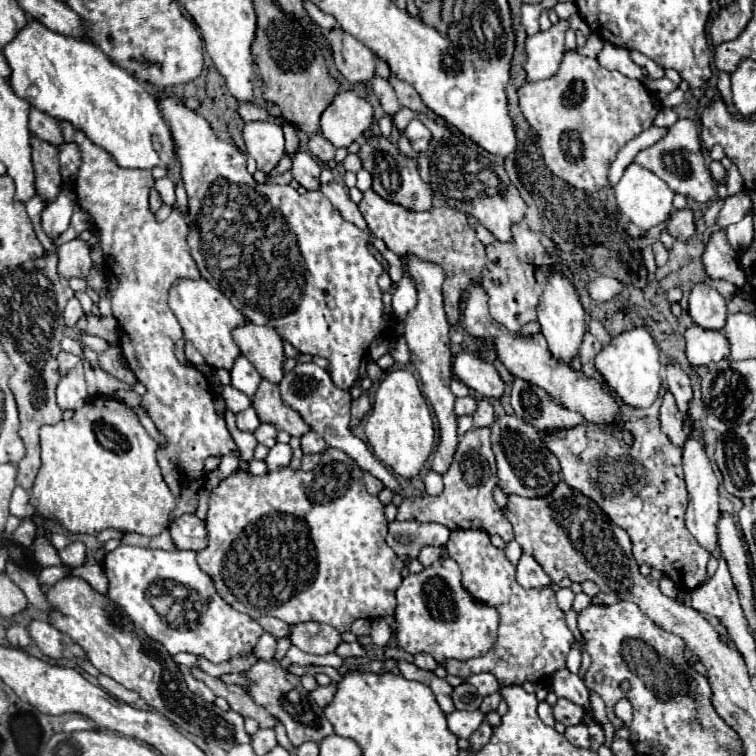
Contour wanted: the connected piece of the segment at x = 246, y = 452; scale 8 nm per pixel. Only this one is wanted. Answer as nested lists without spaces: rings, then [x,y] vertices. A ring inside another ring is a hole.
[[[226,409],[224,417],[226,417],[226,423],[228,423],[228,431],[230,431],[230,435],[234,437],[236,445],[238,445],[240,455],[242,455],[246,461],[254,461],[254,449],[256,449],[256,445],[258,445],[258,441],[254,439],[254,435],[252,435],[252,433],[238,431],[238,427],[236,427],[236,415],[234,415],[230,409]]]

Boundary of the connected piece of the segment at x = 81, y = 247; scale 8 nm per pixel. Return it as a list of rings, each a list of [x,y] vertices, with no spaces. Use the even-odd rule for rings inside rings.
[[[80,237],[78,239],[72,239],[68,243],[64,243],[60,249],[58,249],[58,257],[60,257],[60,263],[58,263],[58,273],[66,279],[72,279],[72,277],[82,277],[88,281],[88,285],[94,289],[94,291],[100,291],[102,287],[102,279],[100,275],[96,273],[96,269],[92,269],[92,259],[90,259],[90,247],[86,241],[82,241]]]

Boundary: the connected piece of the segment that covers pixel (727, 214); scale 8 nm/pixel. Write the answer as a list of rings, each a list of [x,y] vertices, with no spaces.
[[[738,193],[734,197],[728,197],[716,217],[716,225],[726,229],[728,225],[738,223],[746,215],[746,211],[750,211],[750,209],[752,209],[752,203],[746,193]]]

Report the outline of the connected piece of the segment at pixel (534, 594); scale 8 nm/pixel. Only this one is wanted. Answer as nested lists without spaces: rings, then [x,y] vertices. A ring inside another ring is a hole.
[[[456,529],[456,531],[452,531],[450,541],[446,543],[446,551],[460,565],[464,587],[474,597],[474,601],[494,607],[498,611],[498,615],[500,615],[496,645],[486,655],[480,655],[480,657],[474,657],[474,659],[466,659],[466,661],[446,659],[446,663],[442,663],[442,667],[446,669],[448,675],[470,677],[470,675],[488,671],[498,679],[498,683],[502,687],[506,687],[506,685],[522,685],[526,681],[538,683],[540,679],[550,677],[554,671],[566,667],[566,655],[570,653],[574,635],[566,627],[564,613],[558,609],[554,591],[550,587],[540,587],[540,589],[524,589],[524,587],[520,587],[518,581],[516,581],[516,565],[504,555],[504,549],[492,547],[486,531],[480,531],[480,529]]]

